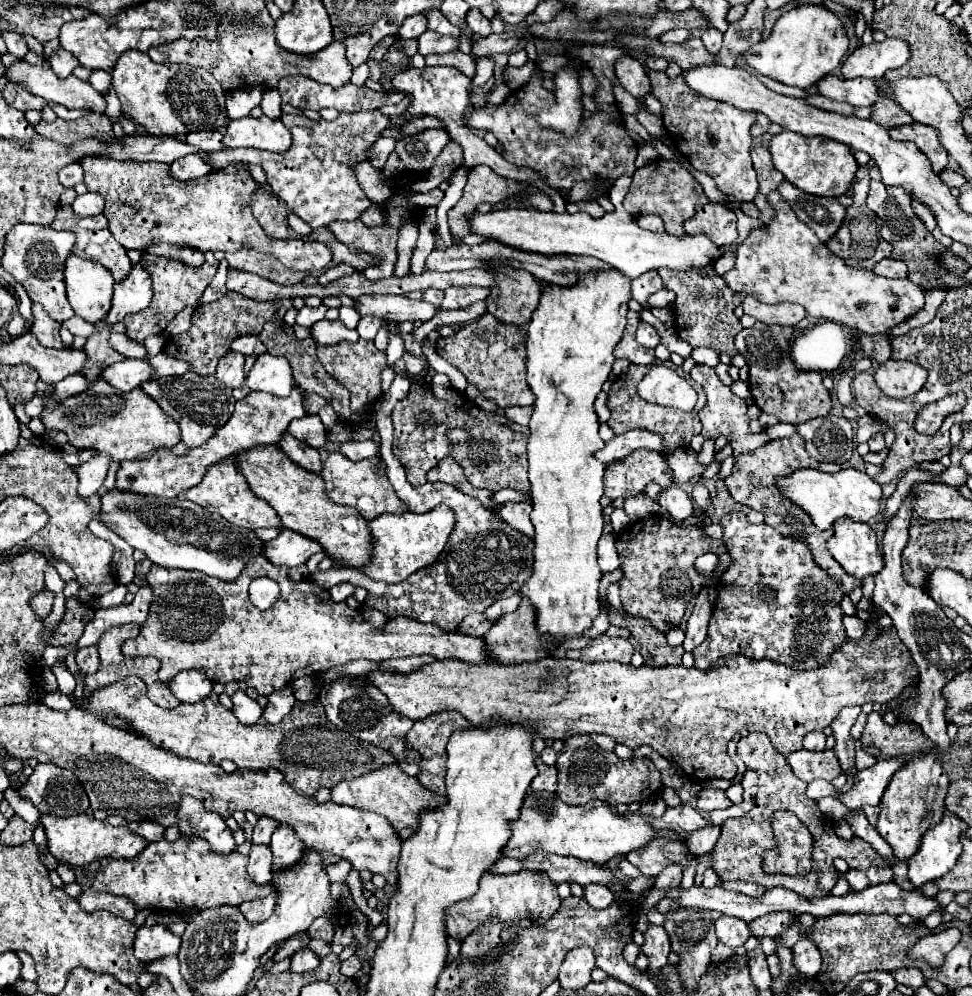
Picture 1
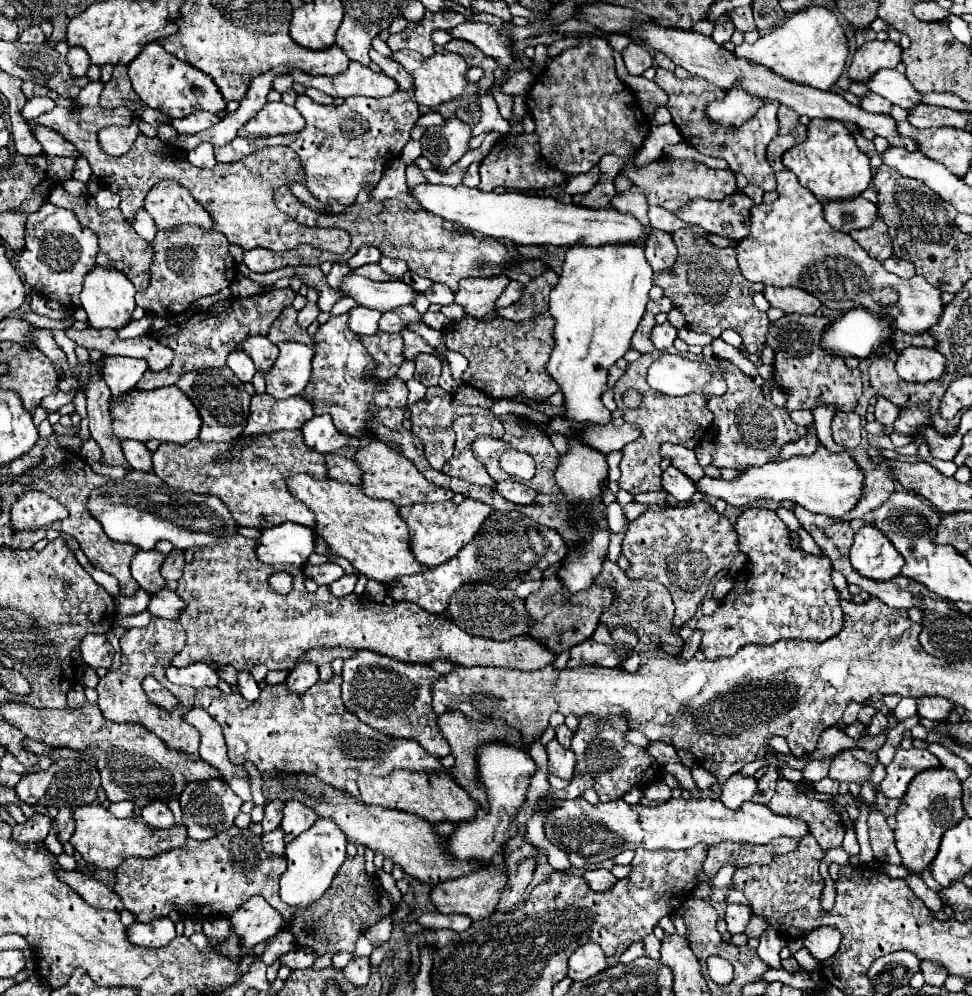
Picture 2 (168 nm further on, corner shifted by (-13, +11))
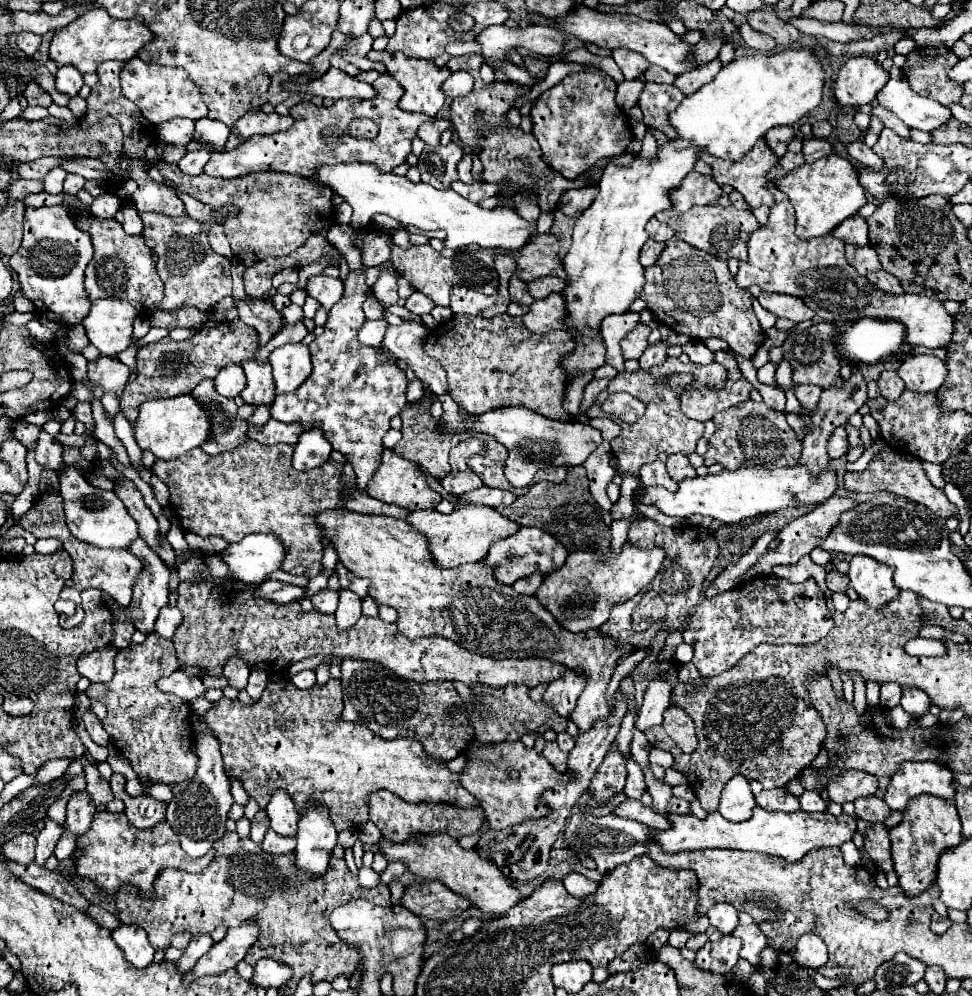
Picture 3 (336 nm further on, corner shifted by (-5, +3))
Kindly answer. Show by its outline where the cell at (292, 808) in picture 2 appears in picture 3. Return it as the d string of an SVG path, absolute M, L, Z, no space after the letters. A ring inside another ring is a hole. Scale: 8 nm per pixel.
M278 789L272 793L270 803L266 805L266 813L270 819L270 827L286 837L296 837L298 831L298 811L286 791Z

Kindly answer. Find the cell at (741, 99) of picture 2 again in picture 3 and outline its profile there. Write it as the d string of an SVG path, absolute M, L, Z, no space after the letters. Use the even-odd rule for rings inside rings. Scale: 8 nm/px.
M786 49L778 55L746 55L738 57L726 67L720 69L720 73L710 81L708 85L700 87L696 93L688 95L676 111L670 113L670 125L676 131L676 139L670 139L668 143L660 143L656 151L656 159L640 159L634 157L630 167L608 163L600 183L598 183L598 197L594 203L576 219L574 233L572 233L572 247L564 255L564 269L568 273L568 287L564 289L568 319L566 325L582 333L582 343L576 345L576 349L564 359L564 367L568 373L568 379L574 375L598 369L604 365L606 345L600 335L600 321L606 315L612 313L626 313L632 301L640 295L644 287L644 267L638 261L642 245L648 241L648 233L644 231L644 225L658 213L672 209L670 191L678 189L682 185L682 179L694 169L698 157L702 153L708 153L712 157L736 161L742 159L760 137L764 137L774 127L794 125L800 121L806 113L810 113L822 99L822 87L824 87L824 69L822 63L812 55L810 49Z

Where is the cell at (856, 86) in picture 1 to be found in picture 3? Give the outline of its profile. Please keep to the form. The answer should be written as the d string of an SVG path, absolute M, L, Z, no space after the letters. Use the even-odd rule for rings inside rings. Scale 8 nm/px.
M898 67L890 69L890 81L878 93L878 103L896 113L908 127L928 133L952 119L948 107L912 91L906 75Z

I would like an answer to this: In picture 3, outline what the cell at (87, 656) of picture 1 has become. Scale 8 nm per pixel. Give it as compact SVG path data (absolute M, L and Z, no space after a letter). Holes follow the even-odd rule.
M106 647L100 651L86 653L78 659L78 673L90 683L106 683L114 677L114 657L118 649Z

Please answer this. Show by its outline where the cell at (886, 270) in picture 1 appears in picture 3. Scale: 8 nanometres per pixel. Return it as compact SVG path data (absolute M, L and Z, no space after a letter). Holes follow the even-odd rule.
M876 271L876 273L868 275L868 281L870 281L874 287L878 287L880 291L888 291L888 293L892 293L892 295L902 293L900 281L898 281L894 275L886 273L886 271Z

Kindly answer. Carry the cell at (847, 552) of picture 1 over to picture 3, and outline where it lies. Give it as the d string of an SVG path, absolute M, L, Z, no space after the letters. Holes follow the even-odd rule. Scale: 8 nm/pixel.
M856 555L850 561L848 577L850 587L864 599L872 609L882 609L886 603L898 599L898 587L892 581L894 569L882 565L870 557Z

